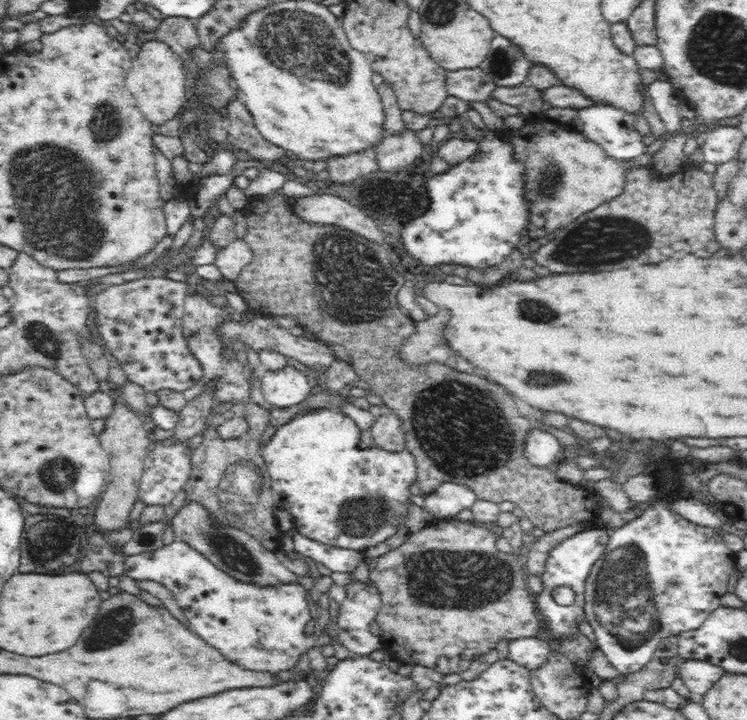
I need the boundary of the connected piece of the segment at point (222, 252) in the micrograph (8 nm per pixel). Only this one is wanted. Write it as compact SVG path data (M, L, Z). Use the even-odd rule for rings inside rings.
M239 235L228 246L217 250L215 266L224 278L236 282L239 274L244 271L247 264L254 260L253 250L250 245Z

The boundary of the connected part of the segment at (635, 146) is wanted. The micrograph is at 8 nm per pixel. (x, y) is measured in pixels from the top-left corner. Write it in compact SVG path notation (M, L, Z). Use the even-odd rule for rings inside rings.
M608 104L578 110L582 134L618 161L630 162L645 153L643 136L634 127L635 115Z

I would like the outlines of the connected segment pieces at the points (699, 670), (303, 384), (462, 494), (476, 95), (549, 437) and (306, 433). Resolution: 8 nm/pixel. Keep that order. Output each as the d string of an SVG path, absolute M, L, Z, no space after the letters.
M681 660L676 670L676 675L683 681L683 684L694 692L696 696L708 692L718 684L719 680L730 675L721 666L714 666L706 661Z
M290 366L280 372L263 370L259 380L264 399L272 408L290 408L312 396L312 386L306 375Z
M444 483L424 500L423 508L434 519L452 520L477 502L476 494L463 484Z
M480 67L447 71L445 81L450 96L462 98L469 103L483 102L497 87Z
M532 429L526 439L524 453L536 466L550 466L560 452L561 444L550 432Z
M338 408L317 409L305 415L298 415L284 425L280 425L266 446L263 447L261 455L265 460L265 467L268 470L268 476L270 476L273 493L279 496L278 507L284 508L284 510L292 514L294 530L310 540L329 547L338 547L365 553L367 548L372 548L372 546L388 540L392 534L396 534L398 526L404 524L406 512L408 512L409 505L412 504L413 495L410 492L410 484L414 484L414 480L417 480L417 470L412 454L406 451L406 449L402 452L387 452L384 449L374 446L361 448L360 442L362 442L362 438L360 438L360 433L361 429L350 418L342 416Z

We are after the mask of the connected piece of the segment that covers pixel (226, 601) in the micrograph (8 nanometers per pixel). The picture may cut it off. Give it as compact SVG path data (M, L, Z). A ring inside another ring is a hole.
M175 540L152 552L128 555L124 554L124 574L137 580L154 580L166 586L174 595L178 606L182 609L188 628L198 634L204 642L214 646L220 654L224 654L230 662L238 664L247 671L279 674L282 670L294 668L300 656L310 652L312 648L322 648L331 644L330 636L324 634L306 634L306 624L310 622L310 606L308 606L308 590L304 583L289 581L286 584L256 584L255 581L236 580L212 564L201 552L188 543Z

